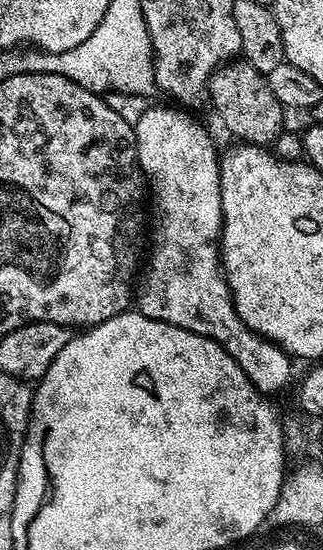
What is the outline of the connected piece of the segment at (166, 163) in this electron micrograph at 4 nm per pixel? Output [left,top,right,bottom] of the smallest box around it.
[135,105,294,396]

